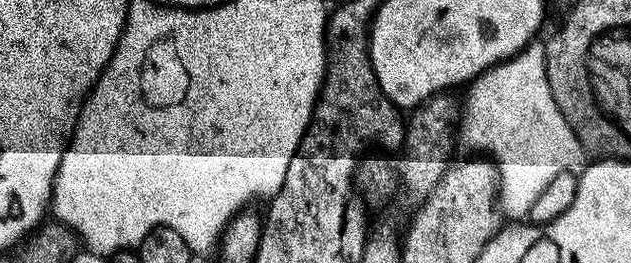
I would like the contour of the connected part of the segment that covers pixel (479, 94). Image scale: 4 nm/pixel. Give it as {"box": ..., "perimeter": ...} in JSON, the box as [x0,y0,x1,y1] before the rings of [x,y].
{"box":[456,41,584,221],"perimeter":[[[531,41],[523,51],[513,55],[511,59],[503,59],[489,71],[477,76],[469,84],[470,92],[466,95],[466,104],[463,102],[460,107],[460,122],[456,127],[457,138],[461,146],[463,143],[474,150],[471,152],[489,157],[497,167],[498,209],[510,221],[525,220],[532,209],[532,201],[540,197],[540,192],[551,183],[552,177],[560,177],[560,173],[577,168],[578,158],[583,158],[584,155],[568,121],[564,121],[560,109],[556,109],[556,101],[544,97],[545,77],[545,46],[541,42]]]}

